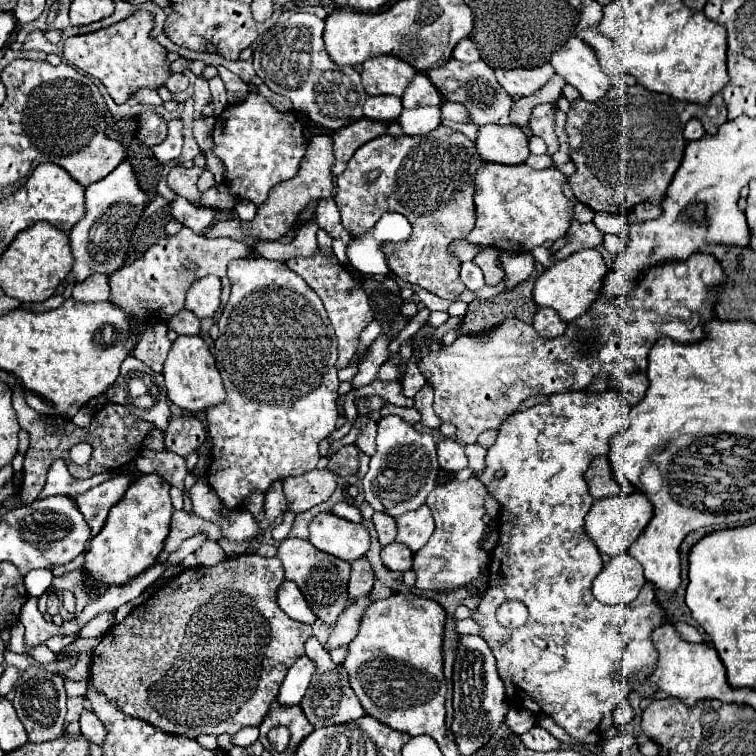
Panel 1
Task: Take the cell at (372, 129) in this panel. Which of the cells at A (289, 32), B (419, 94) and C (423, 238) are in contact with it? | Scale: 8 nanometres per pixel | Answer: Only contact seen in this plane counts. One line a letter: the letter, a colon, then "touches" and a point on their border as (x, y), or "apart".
A: touches (348, 124)
B: apart
C: touches (356, 150)

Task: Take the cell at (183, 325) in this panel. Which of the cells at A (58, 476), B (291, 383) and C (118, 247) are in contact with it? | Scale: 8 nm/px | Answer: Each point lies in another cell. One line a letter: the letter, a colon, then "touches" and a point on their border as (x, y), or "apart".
A: apart
B: apart
C: apart

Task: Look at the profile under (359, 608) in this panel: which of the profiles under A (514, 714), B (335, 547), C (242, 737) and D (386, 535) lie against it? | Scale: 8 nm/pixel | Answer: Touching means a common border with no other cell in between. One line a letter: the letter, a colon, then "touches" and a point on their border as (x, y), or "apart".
A: apart
B: apart
C: apart
D: apart

